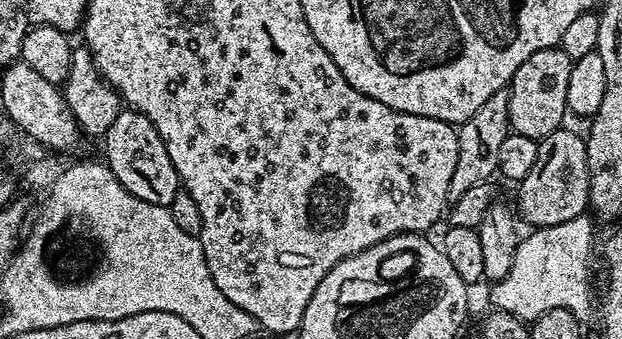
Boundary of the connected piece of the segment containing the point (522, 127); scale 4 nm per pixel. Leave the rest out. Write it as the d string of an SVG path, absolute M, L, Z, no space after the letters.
M560 47L541 49L516 71L509 83L510 90L510 127L513 132L528 135L539 142L552 131L563 128L565 117L568 117L566 100L568 99L568 75L572 75L574 62Z

